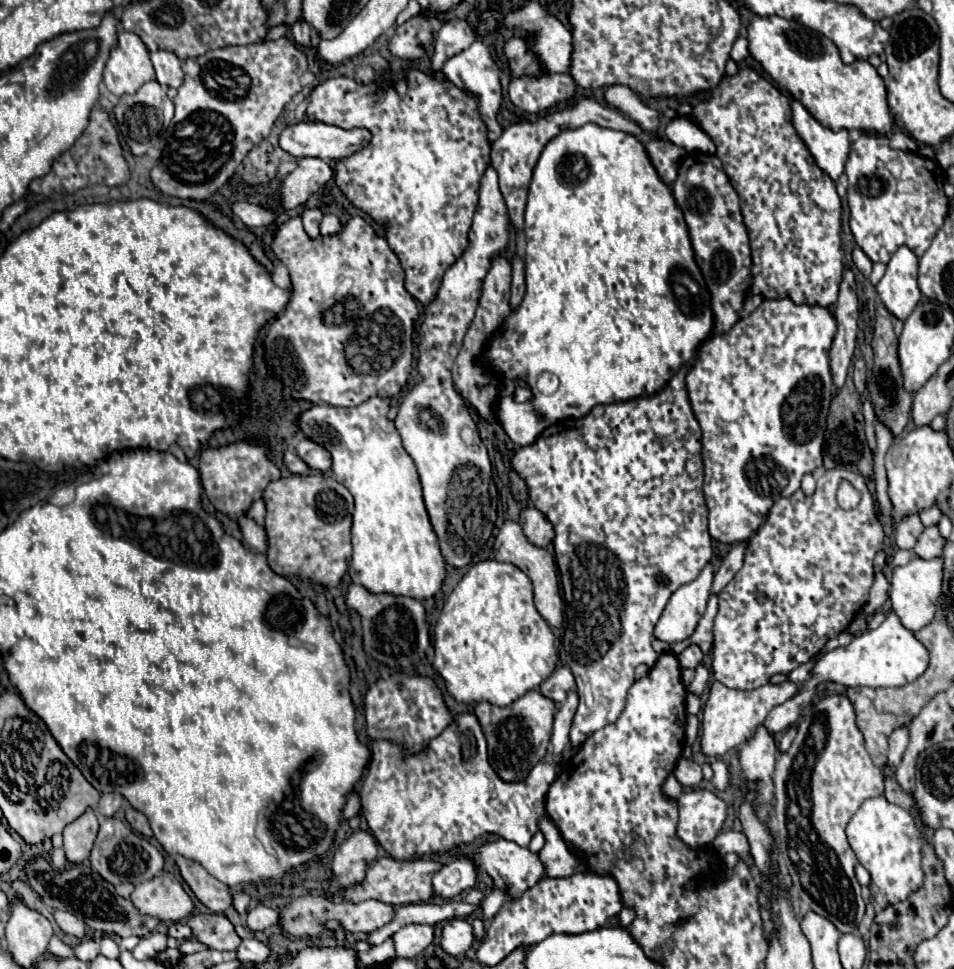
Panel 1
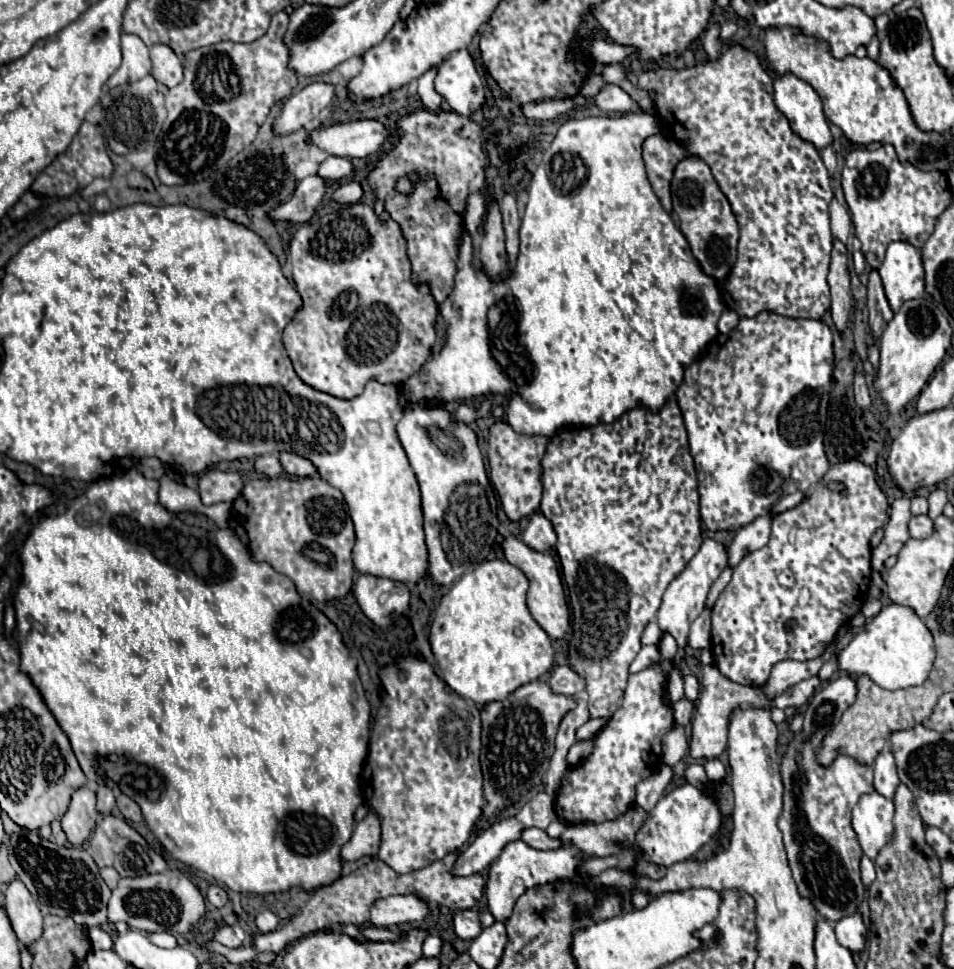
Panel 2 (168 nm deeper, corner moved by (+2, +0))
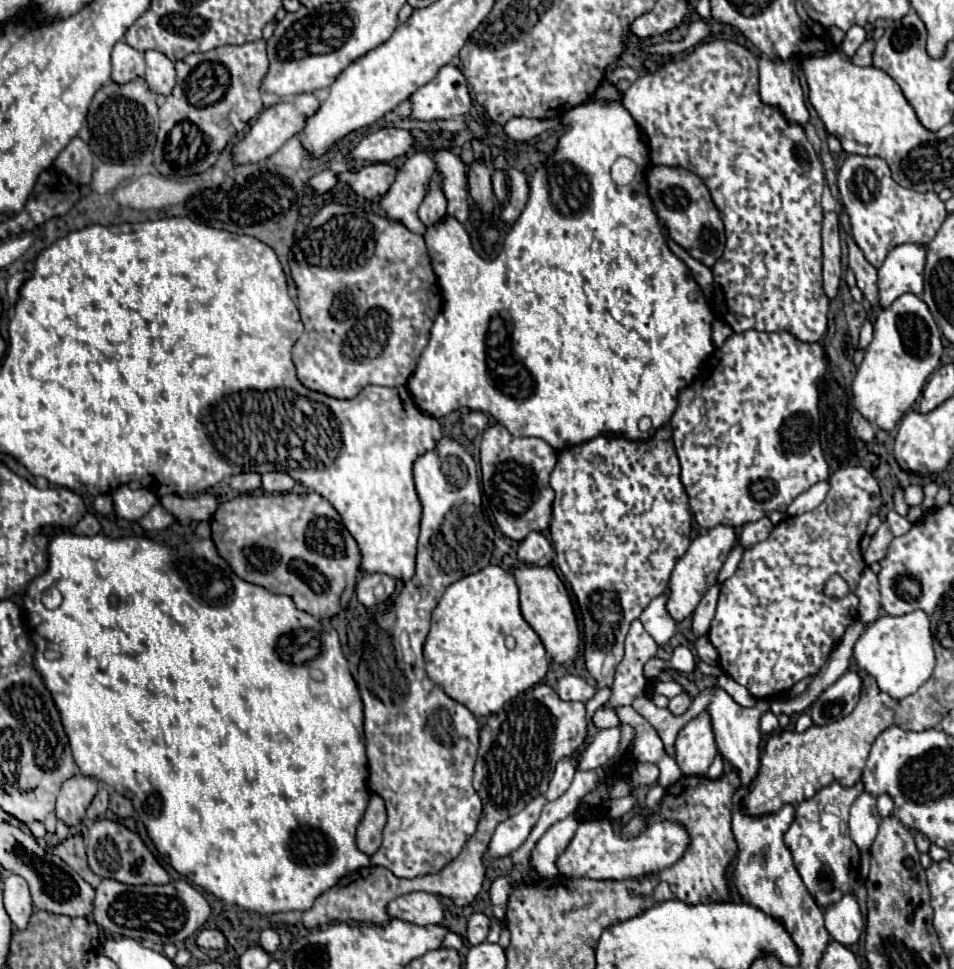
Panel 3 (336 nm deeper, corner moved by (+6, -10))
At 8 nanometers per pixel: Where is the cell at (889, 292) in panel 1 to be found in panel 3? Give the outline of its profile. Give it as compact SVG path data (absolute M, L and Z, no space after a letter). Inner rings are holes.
M908 242L892 248L884 264L878 268L880 306L888 308L896 298L900 298L906 292L920 296L924 286L924 276L922 276L924 264L926 264L924 244Z

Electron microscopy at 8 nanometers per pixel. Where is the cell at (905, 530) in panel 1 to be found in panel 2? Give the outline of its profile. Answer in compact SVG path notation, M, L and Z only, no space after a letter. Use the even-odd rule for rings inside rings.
M900 498L892 504L892 514L888 524L884 526L884 540L882 544L872 550L872 568L874 572L882 572L884 560L892 554L898 554L902 550L902 544L910 538L908 522L910 522L910 498Z

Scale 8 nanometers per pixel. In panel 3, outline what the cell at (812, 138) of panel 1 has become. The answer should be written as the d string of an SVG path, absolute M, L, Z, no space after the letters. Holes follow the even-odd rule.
M760 56L758 68L762 102L778 106L792 124L804 126L808 122L808 108L800 80L794 72L796 60L768 60Z

